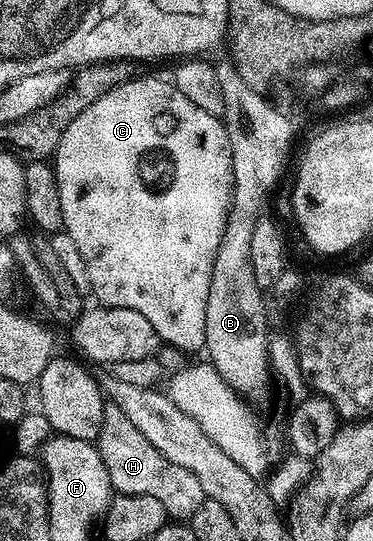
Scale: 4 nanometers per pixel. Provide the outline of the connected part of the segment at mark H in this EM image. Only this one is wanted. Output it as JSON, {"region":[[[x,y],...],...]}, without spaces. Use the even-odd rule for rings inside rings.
{"region":[[[108,404],[104,410],[100,438],[98,441],[100,457],[106,466],[106,474],[110,474],[113,489],[119,494],[150,494],[150,498],[158,498],[162,506],[166,506],[169,517],[177,521],[187,521],[202,506],[205,500],[204,491],[198,478],[190,470],[182,470],[182,466],[174,466],[146,437],[130,423],[130,418],[118,410],[118,406]]]}

